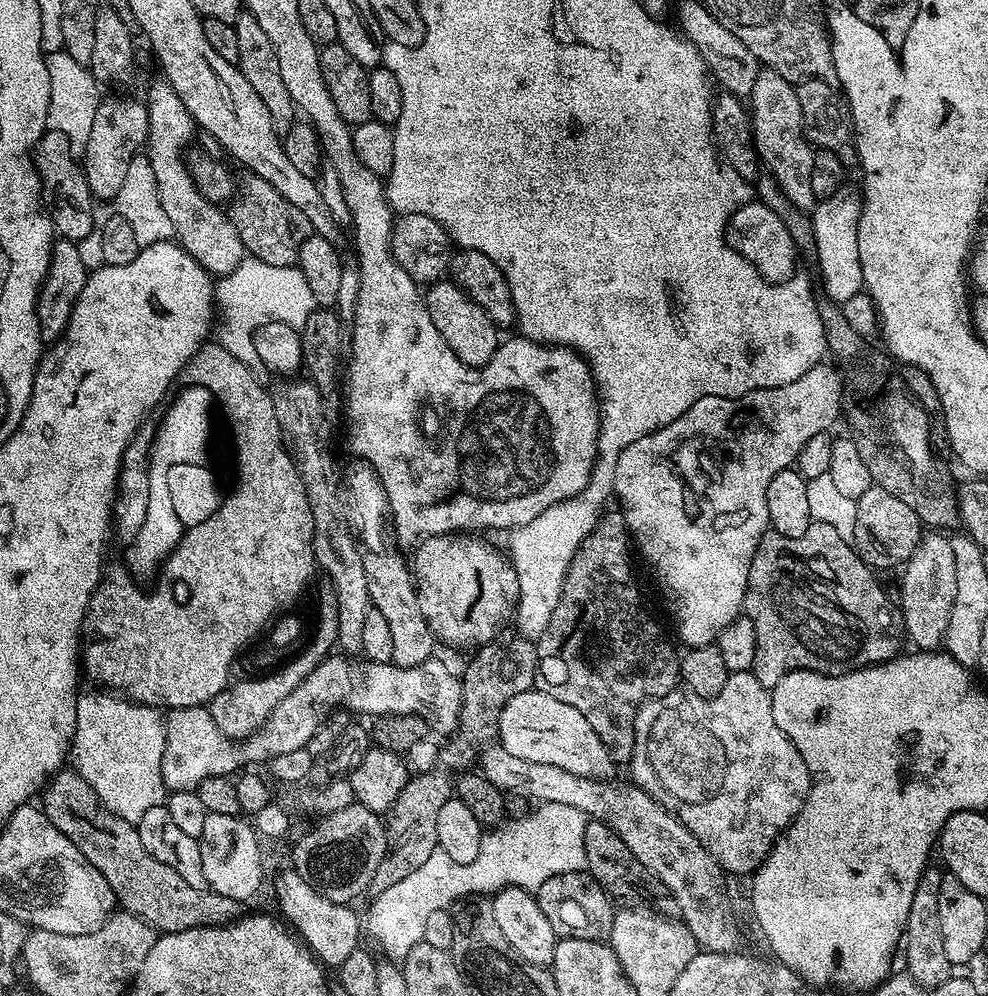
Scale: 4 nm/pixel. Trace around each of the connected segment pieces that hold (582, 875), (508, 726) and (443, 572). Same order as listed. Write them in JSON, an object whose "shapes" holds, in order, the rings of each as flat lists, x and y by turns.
{"shapes":[[[587,871,554,874,554,878,546,878,546,882,535,889,534,895,538,906,542,908,542,914,546,914,550,926,554,926,557,937,573,936,583,940,602,941,611,937,616,908,604,885,598,883,595,876]],[[543,690,523,692,506,702,500,711,498,744,510,750,514,758,562,766,562,770,570,770,570,774,591,780,608,780,614,768,614,761,606,746,602,746,602,738,594,734,590,722,586,722,586,718,582,718,574,706,558,702,558,698]],[[449,534,446,536,429,536,420,541,415,549,416,561,410,564,414,573,414,581,418,603,429,623,435,639,442,645,453,644,456,648,475,650,482,644,491,644,504,628,504,623,513,619,516,603,520,601,520,587,516,570,511,559,503,551,491,548,476,534]]]}

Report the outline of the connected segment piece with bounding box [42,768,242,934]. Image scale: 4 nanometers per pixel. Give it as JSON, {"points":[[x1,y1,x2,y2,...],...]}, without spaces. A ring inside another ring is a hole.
{"points":[[64,768,57,772,45,785,43,796,42,810,54,823,55,828,62,834,66,834,78,846,79,852,86,860,106,878,106,882,110,882,110,888,116,895,117,905,123,911,133,912,138,918,147,921,152,928,156,929,157,933,181,932,191,928,223,928,233,920,240,919,241,901,226,898,226,894,213,892,209,887,194,890,194,886,187,884,179,874,174,874,174,870,170,870,170,866,166,866,166,862,158,862,158,858,154,858,150,854,150,850,146,850,146,846,142,846,142,838,138,838,135,823,114,814,105,807,90,784,81,778,75,769]]}

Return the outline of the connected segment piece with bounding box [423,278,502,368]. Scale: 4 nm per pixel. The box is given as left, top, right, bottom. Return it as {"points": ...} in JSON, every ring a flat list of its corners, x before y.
{"points":[[441,278,436,283,427,285,423,297,434,326,438,326,438,334,442,334,446,346,454,350,454,354,462,363,469,364,471,368,481,368,490,362,490,358,494,358,496,349,502,343,502,336,496,323,489,318,486,310,482,310,482,306,478,306,478,302,474,302,474,298,467,296,448,278]]}

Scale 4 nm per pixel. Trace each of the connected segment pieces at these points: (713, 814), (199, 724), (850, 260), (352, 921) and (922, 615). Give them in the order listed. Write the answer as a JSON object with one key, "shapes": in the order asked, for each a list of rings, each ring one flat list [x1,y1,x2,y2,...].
{"shapes":[[[752,672,731,673,726,686,722,686,722,690,717,696,705,698,696,696,687,690,677,690,665,696,644,701,636,715,634,750,630,767,632,767,631,783,635,784,637,788,641,788,646,794,653,796,666,811,677,816,688,827,690,834,694,834,694,838,698,838,698,842,702,842,704,849,711,854,721,869,728,874,733,872,736,876,746,875,745,877,747,877,749,874,755,873,756,869,764,863,768,853,772,851,772,845,780,839,783,833,788,831,788,827,791,826,796,815,803,810,804,803,807,802,812,789,812,773,806,766,802,754,796,752,795,746,786,738,786,734,778,726,778,722,774,722,771,691,764,688,762,682,758,682,758,678]],[[329,654,311,674,296,687,270,714,270,718,250,736,239,740,225,734,214,722,207,707,173,708,166,716,166,750,162,754,162,778,169,793,191,792,206,778,239,773,249,766,260,766,276,755,302,750,325,727,328,715,336,707,349,708,364,716,375,718,389,714,418,714,433,733,455,732,460,722,462,680,438,658,420,665,401,668,396,663,364,662,359,668,356,660,344,654]],[[845,186,833,196,817,203,811,213,812,239,814,241,814,253,820,263,820,276,824,279,824,288,831,301,843,302,854,298,864,288,862,278,862,262,858,252,858,222,860,221,860,209,862,196,851,186]],[[295,870,287,871,280,876,280,908,284,911,283,917,317,960,329,969,339,969,340,964,346,962,346,958,361,947,361,917,360,920,356,917,355,907,326,898,321,892,314,890,314,886,310,886,310,882,303,880]],[[930,532,921,537,920,545,903,565,898,607,904,620,909,641,921,651,937,649,944,640,949,626,949,616,957,601,957,560,954,558,952,540,940,532]]]}

